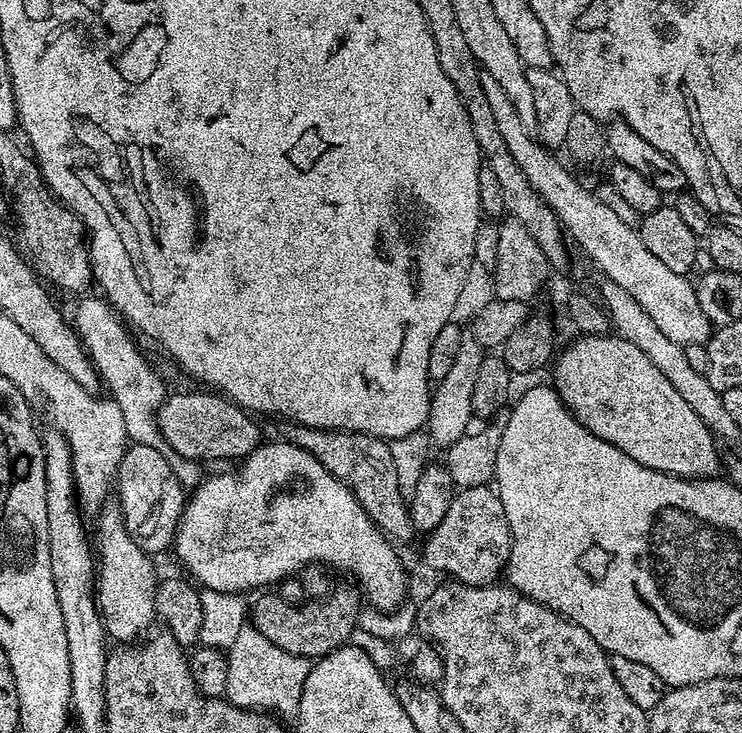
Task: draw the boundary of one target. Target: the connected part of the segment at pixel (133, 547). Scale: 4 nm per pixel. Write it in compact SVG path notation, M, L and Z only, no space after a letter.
M105 503L98 513L98 519L100 521L96 524L96 530L100 534L100 548L98 544L96 590L100 616L104 620L104 631L113 641L132 646L139 641L136 640L139 636L147 637L153 631L152 623L157 623L158 575L156 576L156 568L152 565L153 557L144 552L142 546L134 542L134 538L130 538L130 530L126 530L119 503Z

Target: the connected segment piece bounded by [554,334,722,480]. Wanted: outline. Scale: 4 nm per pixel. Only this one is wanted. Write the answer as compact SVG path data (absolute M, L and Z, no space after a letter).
M580 334L575 338L577 340L561 356L559 353L555 357L554 387L561 402L572 411L572 417L578 423L650 470L668 472L686 480L712 478L719 473L716 471L722 468L722 460L720 464L720 452L716 449L717 437L712 435L706 422L702 422L702 418L698 418L698 414L690 410L689 404L682 399L682 394L678 394L678 390L670 386L666 374L662 374L662 370L658 370L658 366L654 366L654 362L650 362L650 358L646 358L646 354L638 350L638 346L634 346L634 342L615 334Z

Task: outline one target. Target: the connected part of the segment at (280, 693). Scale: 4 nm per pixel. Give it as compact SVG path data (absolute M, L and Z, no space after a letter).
M251 624L242 628L232 647L226 650L226 655L225 699L239 708L269 710L281 717L295 717L300 709L302 688L314 663L312 660L282 650Z

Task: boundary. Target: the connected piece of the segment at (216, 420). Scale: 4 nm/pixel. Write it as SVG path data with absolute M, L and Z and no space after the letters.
M200 390L204 392L176 392L165 395L164 404L156 415L156 425L160 428L162 438L182 458L199 460L236 460L243 461L244 457L249 456L255 448L259 448L262 443L260 428L255 424L253 417L244 409L232 403L227 396L217 394L212 390Z

